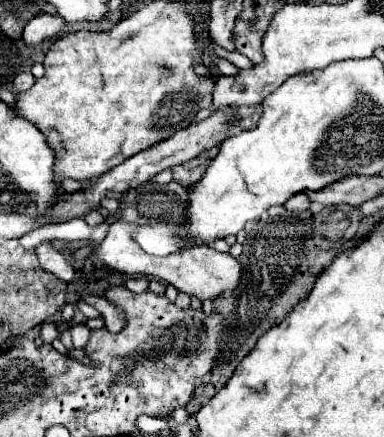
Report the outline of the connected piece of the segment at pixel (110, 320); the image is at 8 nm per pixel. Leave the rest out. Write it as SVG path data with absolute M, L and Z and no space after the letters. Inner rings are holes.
M83 295L83 301L87 301L89 305L93 305L95 309L99 309L103 313L105 319L105 329L111 333L121 333L127 325L125 313L121 309L117 309L115 305L111 305L107 299L103 297L95 297L95 295Z

